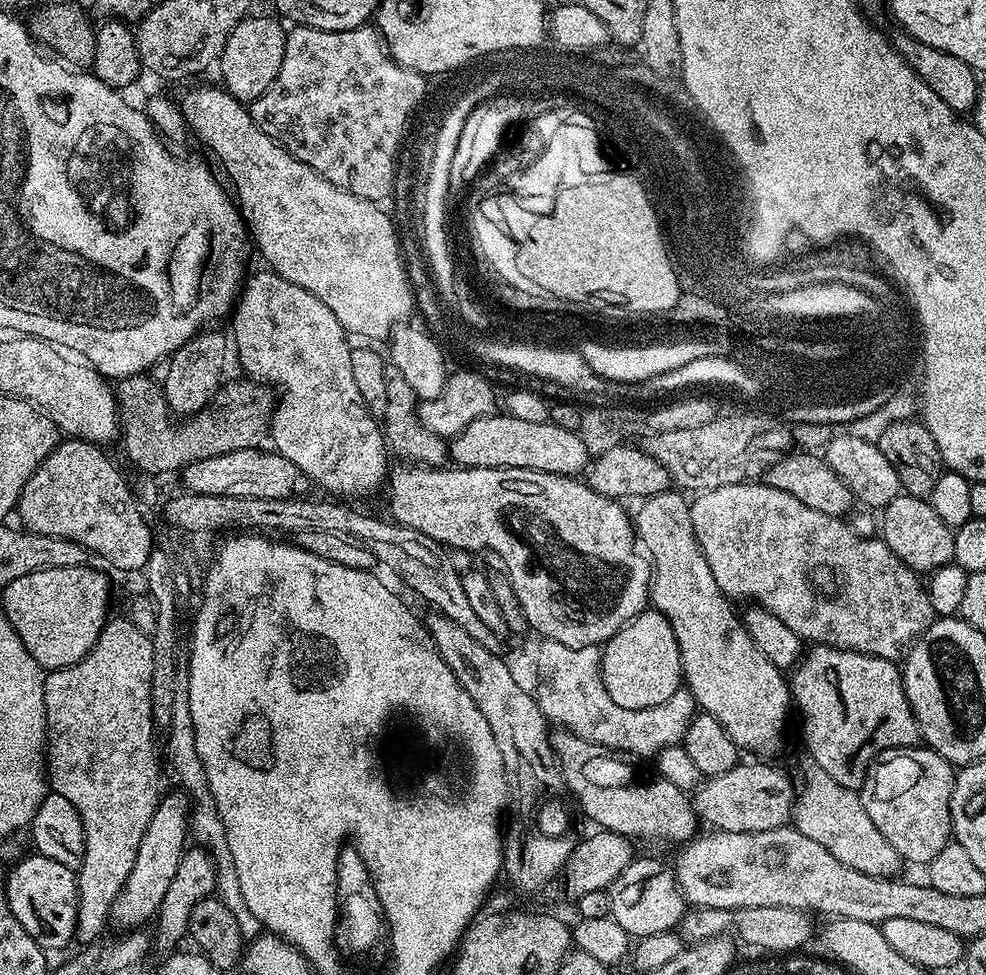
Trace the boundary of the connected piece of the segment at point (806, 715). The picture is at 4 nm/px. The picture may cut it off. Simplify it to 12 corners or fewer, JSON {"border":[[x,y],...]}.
{"border":[[818,644],[791,673],[807,755],[863,788],[920,727],[895,660]]}

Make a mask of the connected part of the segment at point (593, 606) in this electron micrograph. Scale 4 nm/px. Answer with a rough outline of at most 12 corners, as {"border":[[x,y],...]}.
{"border":[[400,466],[397,525],[500,556],[537,637],[650,604],[631,515],[580,478]]}

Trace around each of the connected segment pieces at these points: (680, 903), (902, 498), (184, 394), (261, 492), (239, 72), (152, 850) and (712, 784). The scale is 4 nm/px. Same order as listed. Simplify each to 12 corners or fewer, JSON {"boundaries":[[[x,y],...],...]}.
{"boundaries":[[[633,859],[607,889],[629,937],[671,932],[686,901],[671,867]],[[927,499],[882,509],[884,544],[917,574],[954,561],[954,530]],[[201,330],[168,357],[172,414],[203,410],[225,383],[230,344]],[[234,450],[190,462],[198,495],[286,499],[310,481],[275,450]],[[249,14],[218,61],[238,102],[278,78],[285,25]],[[161,795],[114,898],[124,930],[155,917],[190,840],[190,801]],[[738,762],[695,789],[709,829],[783,828],[797,785],[772,762]]]}

